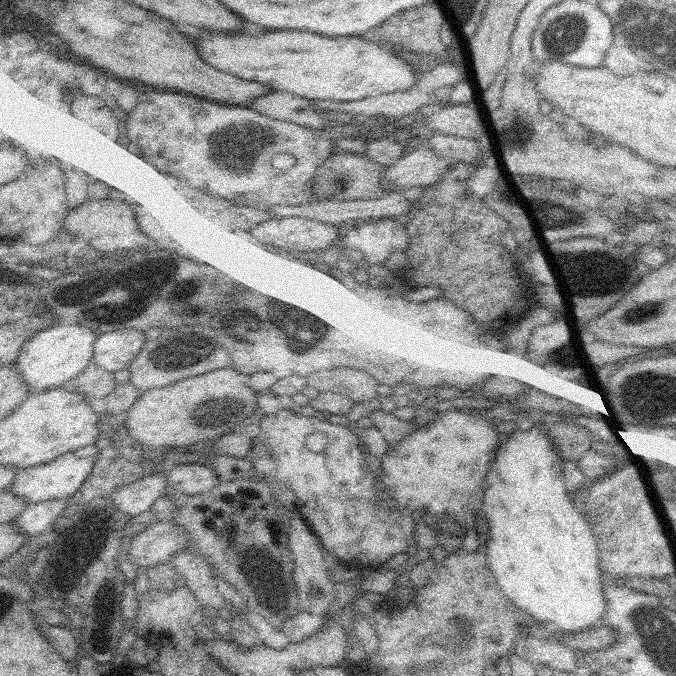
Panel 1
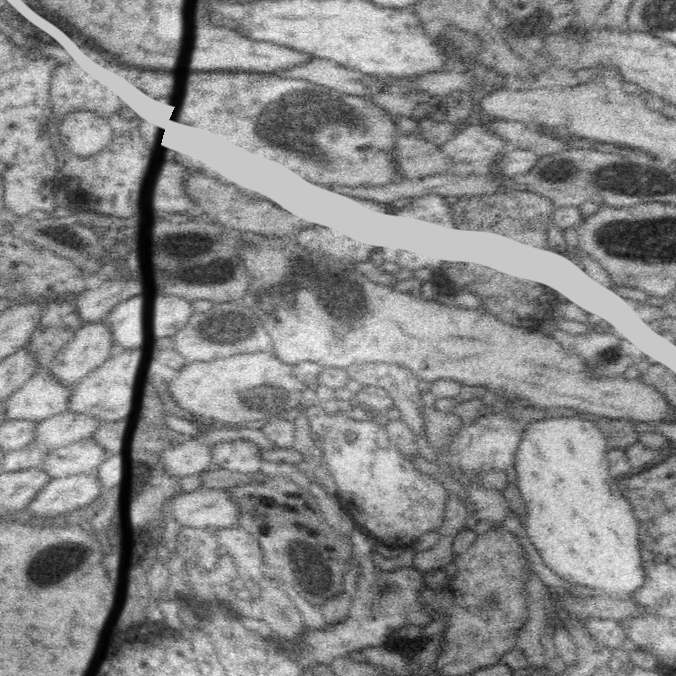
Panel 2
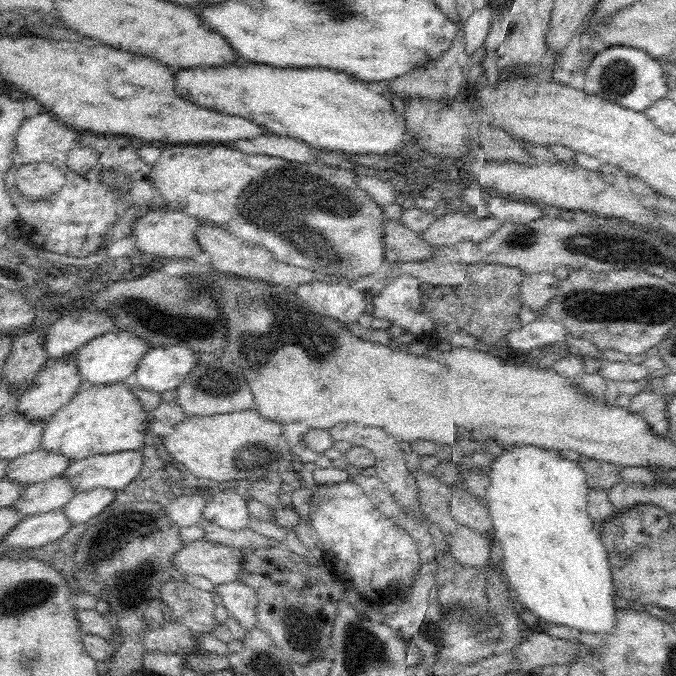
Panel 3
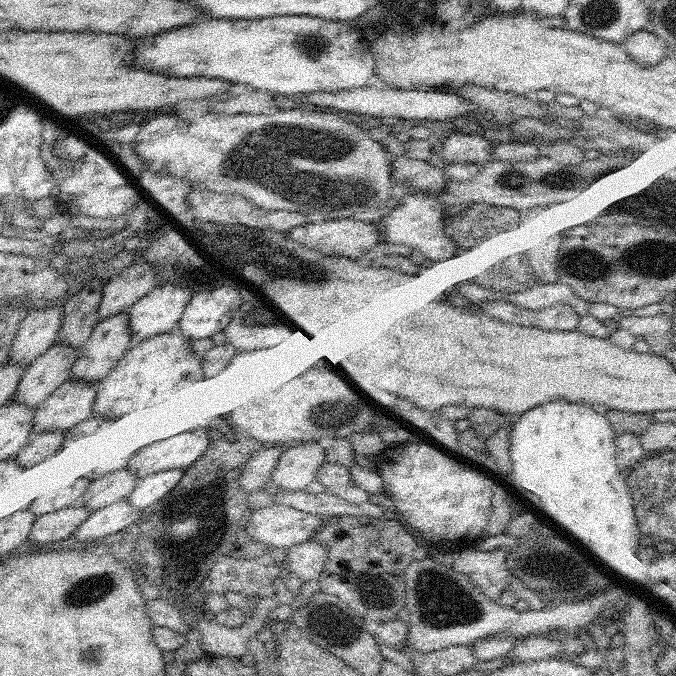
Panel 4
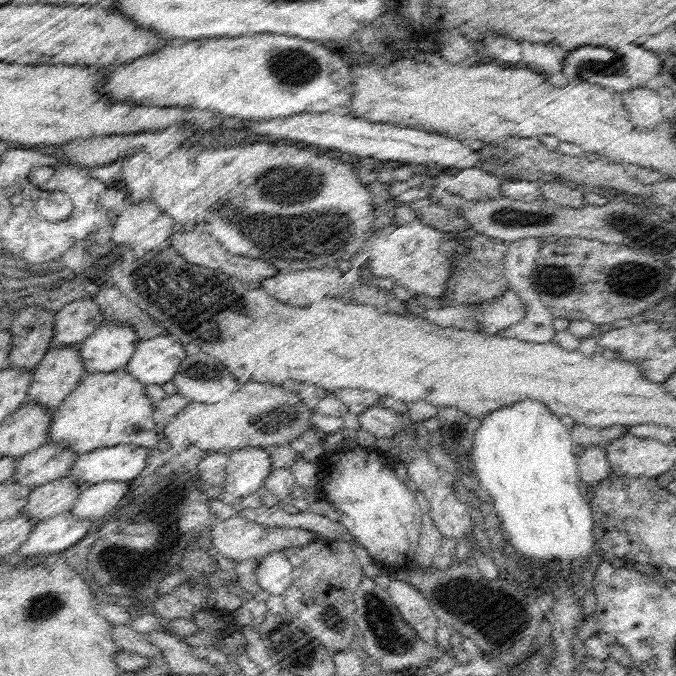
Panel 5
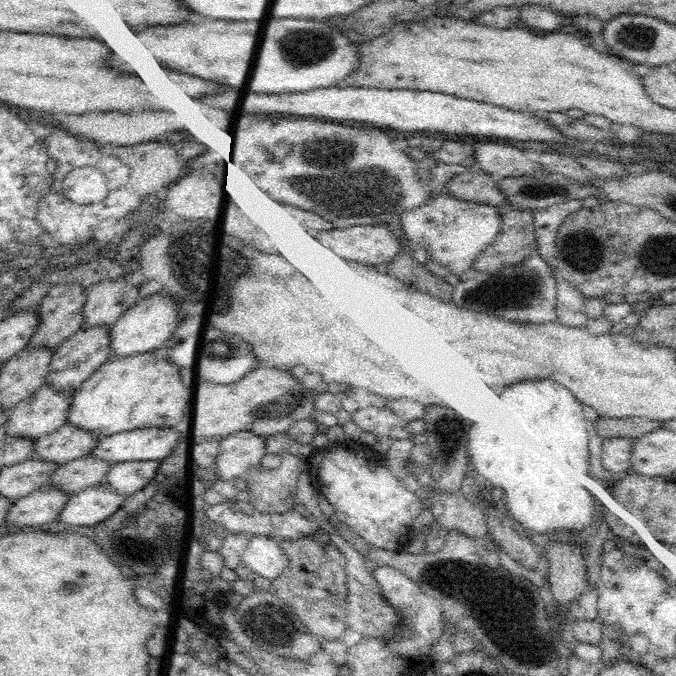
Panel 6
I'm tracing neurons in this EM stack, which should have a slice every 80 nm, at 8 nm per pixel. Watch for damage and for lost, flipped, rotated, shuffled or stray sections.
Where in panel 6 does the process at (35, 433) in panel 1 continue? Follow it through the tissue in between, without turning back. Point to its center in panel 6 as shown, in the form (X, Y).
(128, 394)

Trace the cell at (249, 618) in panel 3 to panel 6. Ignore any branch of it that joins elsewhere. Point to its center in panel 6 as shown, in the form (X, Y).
(263, 557)

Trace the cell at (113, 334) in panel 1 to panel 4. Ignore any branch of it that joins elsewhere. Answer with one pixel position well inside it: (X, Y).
(207, 314)

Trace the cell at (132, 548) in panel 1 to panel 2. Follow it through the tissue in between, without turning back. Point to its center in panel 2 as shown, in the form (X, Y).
(206, 507)

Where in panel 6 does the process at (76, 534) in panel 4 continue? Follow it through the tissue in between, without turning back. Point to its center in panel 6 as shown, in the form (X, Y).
(93, 505)

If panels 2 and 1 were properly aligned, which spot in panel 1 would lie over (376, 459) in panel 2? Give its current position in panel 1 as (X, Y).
(343, 466)

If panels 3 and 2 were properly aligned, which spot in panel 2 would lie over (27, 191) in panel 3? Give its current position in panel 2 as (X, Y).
(72, 144)

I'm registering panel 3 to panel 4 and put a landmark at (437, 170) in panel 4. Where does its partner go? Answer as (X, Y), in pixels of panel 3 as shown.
(438, 244)

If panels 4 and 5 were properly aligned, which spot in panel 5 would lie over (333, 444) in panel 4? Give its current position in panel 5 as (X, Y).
(271, 454)

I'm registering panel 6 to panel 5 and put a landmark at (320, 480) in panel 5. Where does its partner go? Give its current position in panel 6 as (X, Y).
(307, 472)

